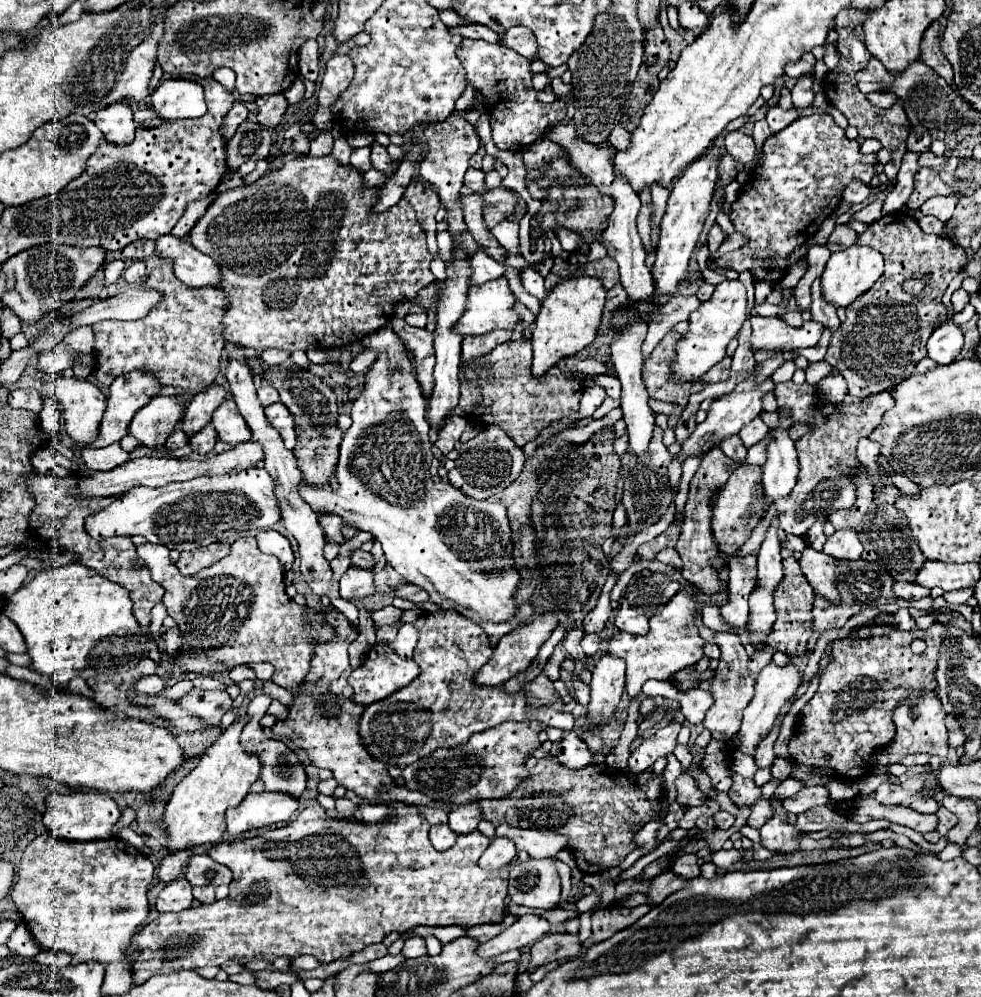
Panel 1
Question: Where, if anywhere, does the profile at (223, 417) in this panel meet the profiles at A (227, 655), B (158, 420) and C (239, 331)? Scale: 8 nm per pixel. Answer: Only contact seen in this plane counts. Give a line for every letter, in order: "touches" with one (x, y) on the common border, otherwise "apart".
A: apart
B: apart
C: apart

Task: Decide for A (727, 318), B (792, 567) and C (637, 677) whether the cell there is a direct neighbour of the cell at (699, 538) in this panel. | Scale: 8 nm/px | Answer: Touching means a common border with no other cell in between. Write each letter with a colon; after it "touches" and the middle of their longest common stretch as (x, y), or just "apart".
A: apart
B: apart
C: touches (705, 590)

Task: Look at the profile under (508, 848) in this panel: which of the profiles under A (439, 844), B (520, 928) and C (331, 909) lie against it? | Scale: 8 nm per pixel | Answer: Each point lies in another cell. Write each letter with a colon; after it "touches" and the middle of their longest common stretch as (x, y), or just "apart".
A: apart
B: apart
C: touches (484, 868)

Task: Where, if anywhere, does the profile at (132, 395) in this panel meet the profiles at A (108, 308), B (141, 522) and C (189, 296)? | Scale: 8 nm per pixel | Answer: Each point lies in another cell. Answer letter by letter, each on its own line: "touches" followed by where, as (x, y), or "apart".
A: apart
B: apart
C: touches (128, 372)

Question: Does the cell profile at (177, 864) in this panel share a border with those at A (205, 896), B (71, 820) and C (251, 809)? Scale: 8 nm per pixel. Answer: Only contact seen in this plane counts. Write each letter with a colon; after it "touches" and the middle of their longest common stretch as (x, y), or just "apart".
A: apart
B: apart
C: apart

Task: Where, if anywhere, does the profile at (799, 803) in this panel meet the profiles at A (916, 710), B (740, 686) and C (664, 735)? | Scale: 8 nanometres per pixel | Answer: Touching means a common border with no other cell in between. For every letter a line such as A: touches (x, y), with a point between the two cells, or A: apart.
A: apart
B: apart
C: apart

